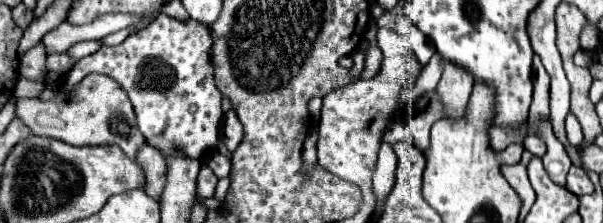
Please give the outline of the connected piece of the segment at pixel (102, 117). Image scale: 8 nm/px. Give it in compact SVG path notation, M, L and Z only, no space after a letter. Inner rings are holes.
M88 76L82 80L82 84L78 84L78 88L74 88L74 96L70 96L70 100L66 100L62 92L48 102L36 98L16 98L16 114L32 130L32 134L50 136L74 146L116 144L130 160L136 160L138 150L146 142L136 124L136 116L126 92L122 92L120 84L114 84L114 80L108 76Z

